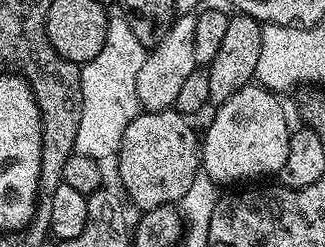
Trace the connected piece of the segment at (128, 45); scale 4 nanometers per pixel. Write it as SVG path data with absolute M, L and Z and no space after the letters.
M110 18L103 49L81 67L83 121L79 121L79 133L75 133L76 154L98 161L112 160L117 155L124 130L143 111L135 93L135 77L139 77L139 69L143 69L146 54L147 48L131 33L131 25L127 25L125 18Z

